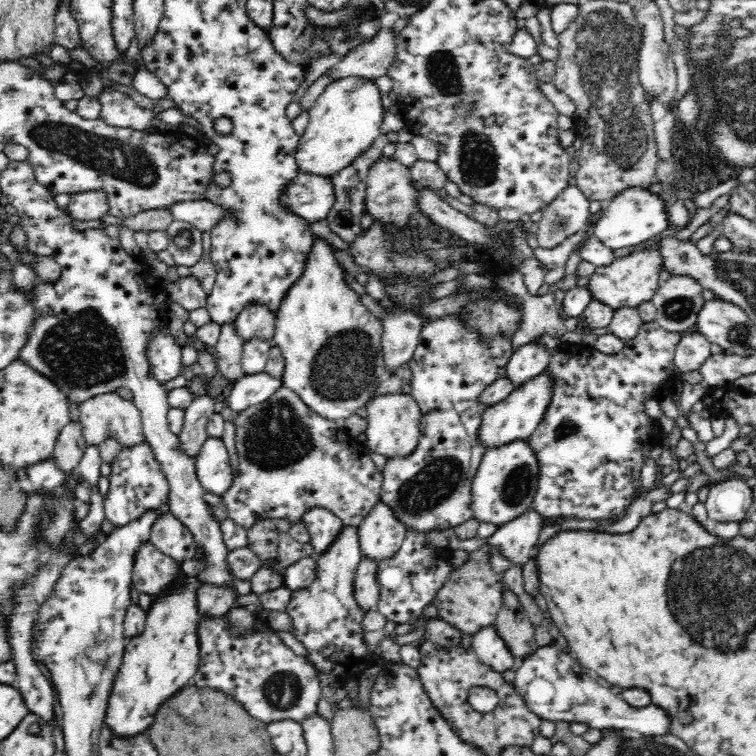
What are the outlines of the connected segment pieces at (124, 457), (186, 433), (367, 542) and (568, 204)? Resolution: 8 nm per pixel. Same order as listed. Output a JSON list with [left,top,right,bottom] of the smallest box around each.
[[103,442,168,527],[177,394,213,458],[357,502,406,563],[538,187,591,250]]

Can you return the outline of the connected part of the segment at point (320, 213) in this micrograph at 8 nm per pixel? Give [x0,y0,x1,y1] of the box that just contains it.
[279,167,333,223]

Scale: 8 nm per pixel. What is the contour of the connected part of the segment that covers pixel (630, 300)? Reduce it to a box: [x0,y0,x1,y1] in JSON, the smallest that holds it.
[587,244,661,310]

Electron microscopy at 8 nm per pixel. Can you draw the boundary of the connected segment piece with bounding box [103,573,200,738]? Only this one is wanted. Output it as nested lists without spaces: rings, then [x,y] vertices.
[[[186,575],[176,589],[153,600],[153,605],[147,612],[144,632],[141,636],[128,640],[103,721],[114,738],[134,738],[147,732],[156,722],[160,706],[168,702],[176,692],[192,684],[200,660],[200,645],[196,637],[197,622],[200,620],[196,588],[200,586],[200,582],[196,575]]]

